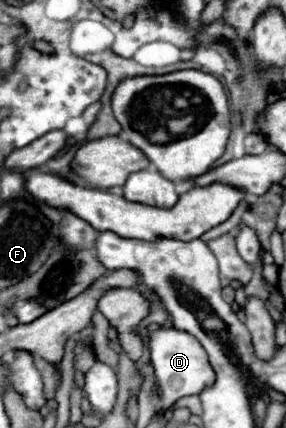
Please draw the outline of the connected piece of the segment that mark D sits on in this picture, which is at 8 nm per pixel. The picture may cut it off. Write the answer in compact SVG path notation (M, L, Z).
M148 324L146 332L154 372L158 384L162 386L162 408L170 408L176 400L184 396L200 394L208 384L212 384L216 374L212 372L212 368L208 368L208 356L192 334L178 328L166 328L162 324Z

